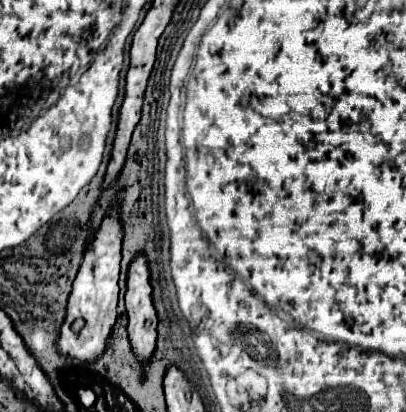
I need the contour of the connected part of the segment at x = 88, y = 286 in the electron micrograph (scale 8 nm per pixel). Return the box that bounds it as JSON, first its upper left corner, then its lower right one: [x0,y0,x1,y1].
[56,207,122,361]

